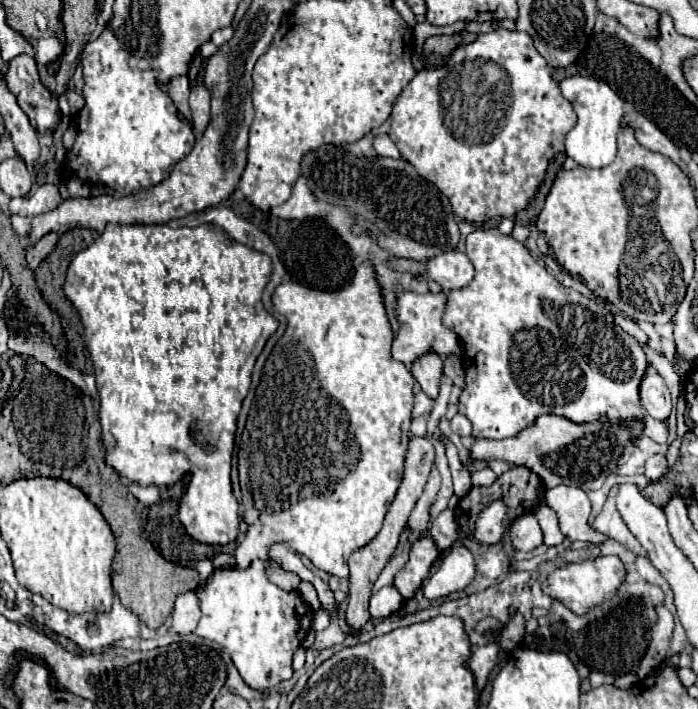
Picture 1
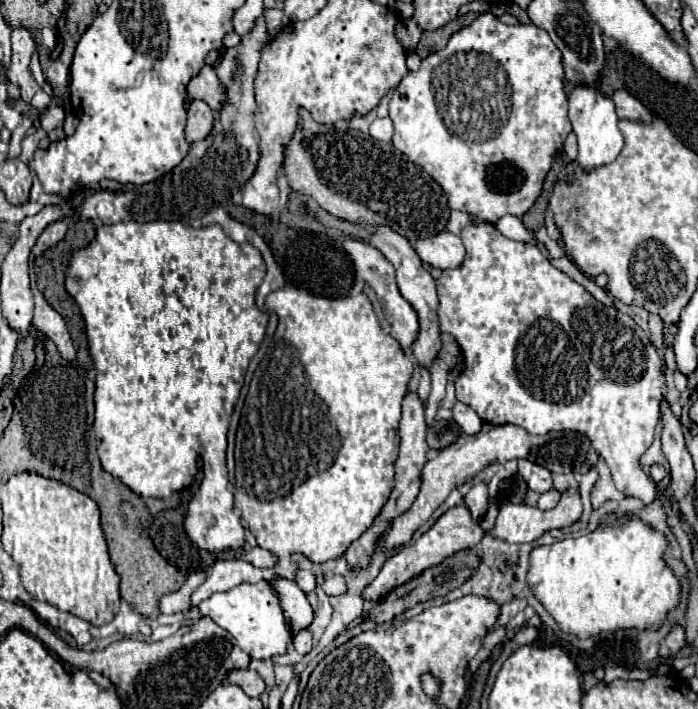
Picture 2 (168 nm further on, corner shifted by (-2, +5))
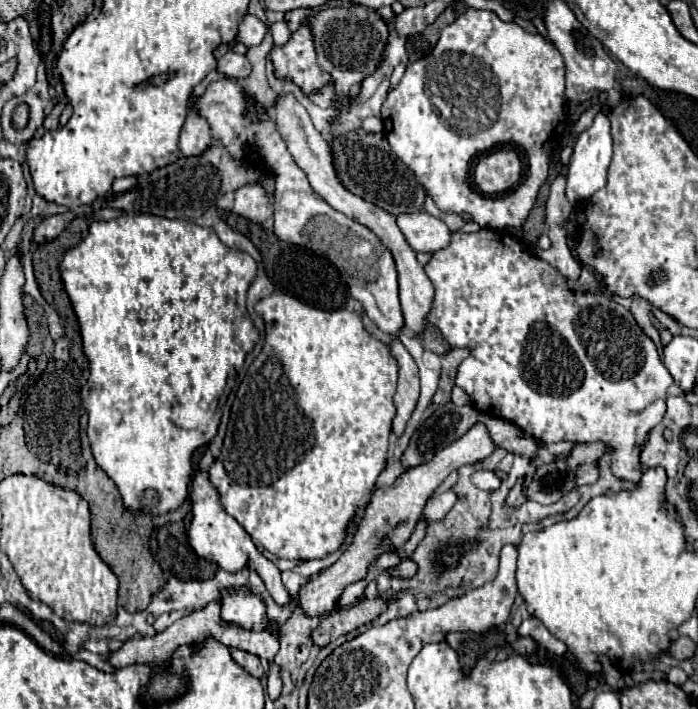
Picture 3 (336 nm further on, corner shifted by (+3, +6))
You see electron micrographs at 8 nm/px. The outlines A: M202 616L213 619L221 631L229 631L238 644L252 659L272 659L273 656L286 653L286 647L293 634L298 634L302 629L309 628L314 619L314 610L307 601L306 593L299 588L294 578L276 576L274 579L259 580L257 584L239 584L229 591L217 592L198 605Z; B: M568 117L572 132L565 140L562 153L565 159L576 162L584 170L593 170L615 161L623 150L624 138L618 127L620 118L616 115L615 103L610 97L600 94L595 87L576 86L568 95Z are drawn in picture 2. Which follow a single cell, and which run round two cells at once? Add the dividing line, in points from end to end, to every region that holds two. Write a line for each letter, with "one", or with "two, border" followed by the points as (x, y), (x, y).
A: two, border (269, 581), (272, 590), (277, 595), (278, 605), (281, 608), (285, 623), (292, 634)
B: two, border (573, 131), (577, 142), (576, 161)

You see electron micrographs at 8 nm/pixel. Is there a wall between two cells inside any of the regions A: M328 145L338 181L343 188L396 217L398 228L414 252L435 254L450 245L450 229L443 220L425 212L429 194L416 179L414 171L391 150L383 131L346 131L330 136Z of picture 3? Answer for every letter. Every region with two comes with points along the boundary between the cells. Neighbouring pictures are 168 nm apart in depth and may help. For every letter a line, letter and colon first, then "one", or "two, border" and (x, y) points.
A: two, border (424, 211), (401, 213), (396, 217)

